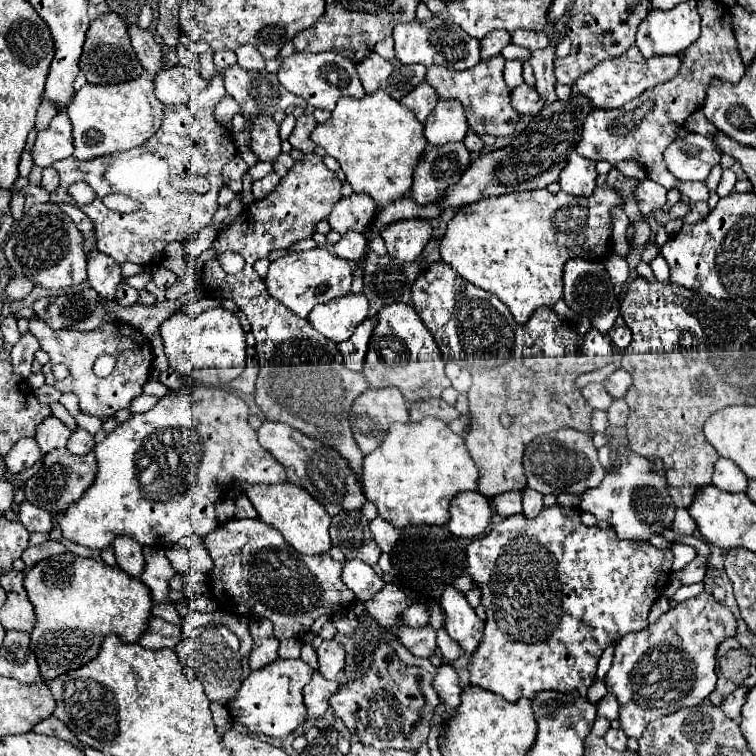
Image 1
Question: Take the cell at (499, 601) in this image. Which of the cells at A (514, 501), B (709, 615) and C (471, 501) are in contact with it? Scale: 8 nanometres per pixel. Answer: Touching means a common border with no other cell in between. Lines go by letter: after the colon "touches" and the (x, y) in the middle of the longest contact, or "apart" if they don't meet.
A: touches (511, 515)
B: touches (632, 632)
C: touches (485, 531)

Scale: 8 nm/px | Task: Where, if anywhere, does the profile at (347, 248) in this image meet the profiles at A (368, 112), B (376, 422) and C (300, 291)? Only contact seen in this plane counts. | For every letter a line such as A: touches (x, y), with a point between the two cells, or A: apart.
A: apart
B: apart
C: touches (338, 256)

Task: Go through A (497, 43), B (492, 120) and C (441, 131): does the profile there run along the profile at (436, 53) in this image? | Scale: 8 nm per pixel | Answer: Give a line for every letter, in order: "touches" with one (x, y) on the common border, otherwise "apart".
A: touches (479, 50)
B: touches (453, 69)
C: apart

